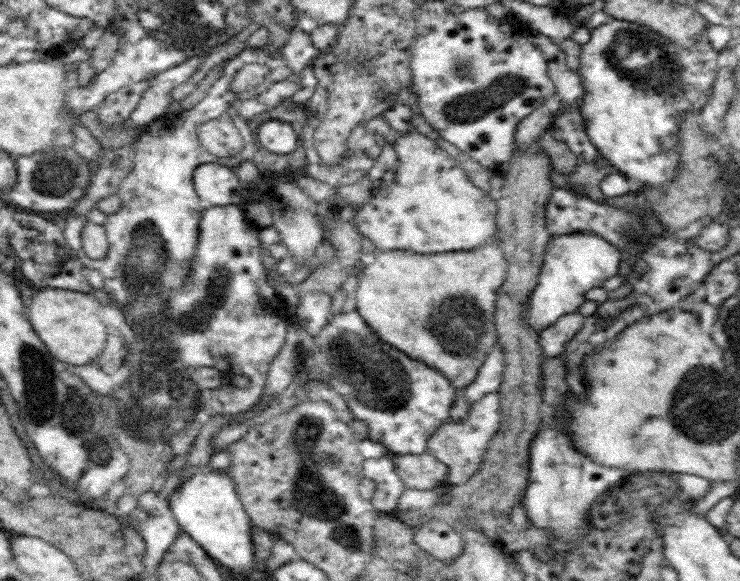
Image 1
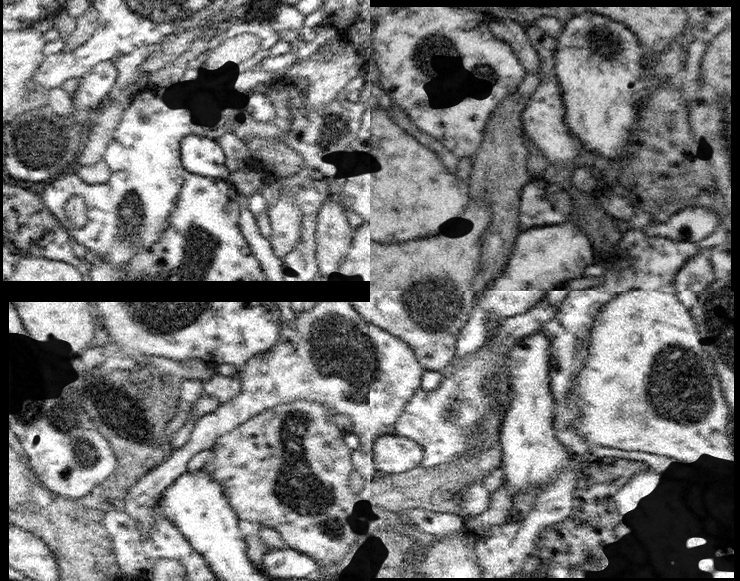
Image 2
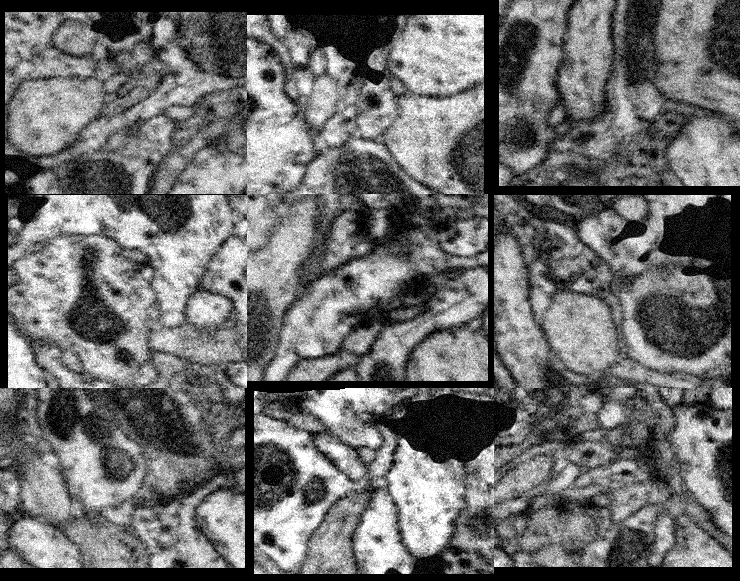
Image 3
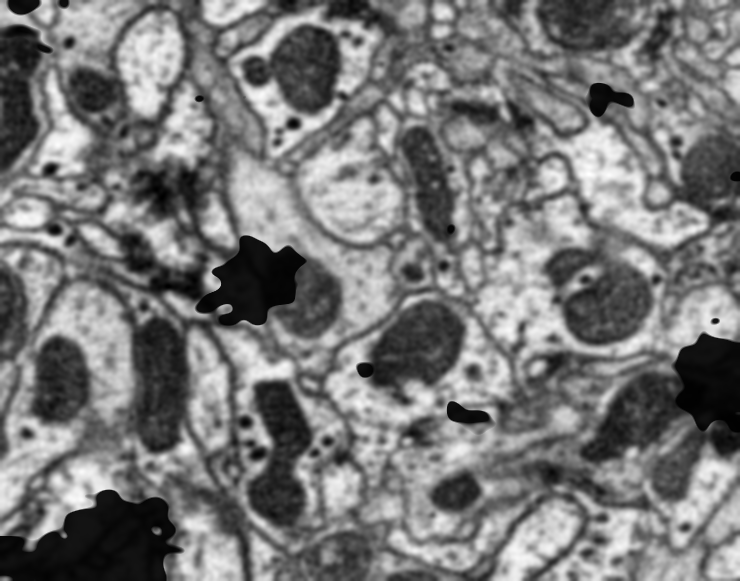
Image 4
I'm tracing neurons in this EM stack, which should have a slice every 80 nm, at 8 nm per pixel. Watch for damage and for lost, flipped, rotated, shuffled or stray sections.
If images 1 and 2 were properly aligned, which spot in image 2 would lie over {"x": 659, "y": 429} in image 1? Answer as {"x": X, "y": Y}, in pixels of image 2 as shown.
{"x": 631, "y": 409}

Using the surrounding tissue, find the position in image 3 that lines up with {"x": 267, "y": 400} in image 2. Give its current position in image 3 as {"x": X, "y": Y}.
{"x": 66, "y": 229}

